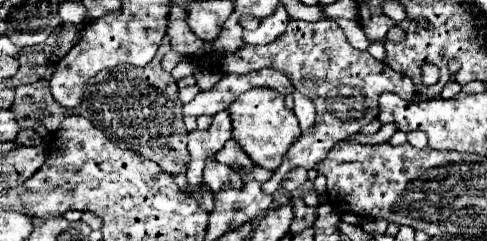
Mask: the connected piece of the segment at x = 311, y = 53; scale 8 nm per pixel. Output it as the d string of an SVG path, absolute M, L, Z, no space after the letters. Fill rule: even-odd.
M290 20L286 32L270 44L264 46L248 46L240 52L234 52L224 58L222 70L234 74L248 74L252 70L276 68L284 72L294 88L308 96L316 106L316 124L312 130L302 134L290 150L284 154L284 160L278 170L272 172L272 178L262 184L262 192L274 194L286 174L294 168L314 170L320 160L330 152L330 148L354 132L360 132L366 124L378 118L378 98L382 92L394 92L400 98L412 98L416 94L412 80L408 76L394 72L384 62L372 58L364 50L356 50L350 46L344 30L334 20ZM328 94L350 94L350 96L328 96Z

